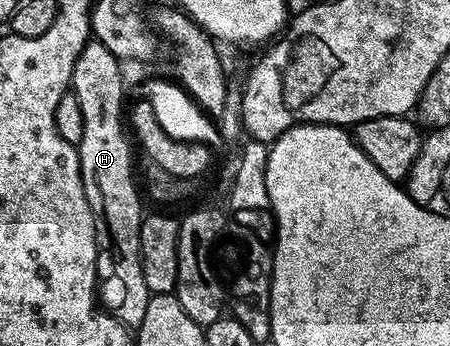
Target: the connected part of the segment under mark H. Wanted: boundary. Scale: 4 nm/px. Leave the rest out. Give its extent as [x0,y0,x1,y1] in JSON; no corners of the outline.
[70,38,152,330]

